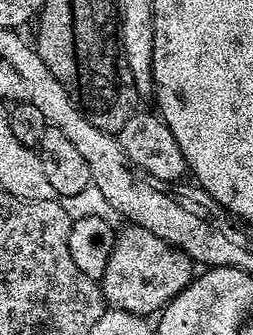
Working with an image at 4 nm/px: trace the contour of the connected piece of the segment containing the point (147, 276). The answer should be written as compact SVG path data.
M135 225L124 227L117 232L108 269L104 269L100 280L102 298L107 308L150 317L161 312L190 284L196 274L196 264L179 247L148 233L148 229Z

